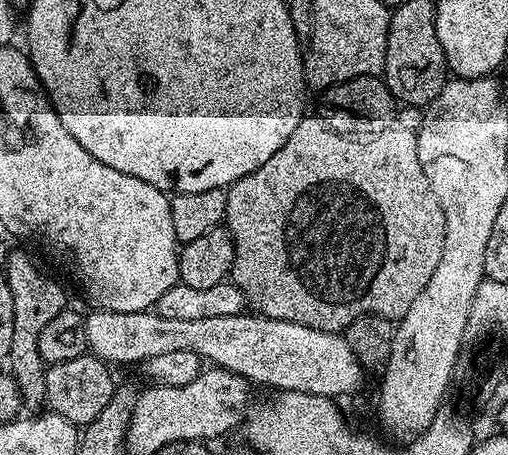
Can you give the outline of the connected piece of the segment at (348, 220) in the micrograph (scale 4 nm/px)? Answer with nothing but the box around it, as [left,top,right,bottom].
[225,116,444,334]

